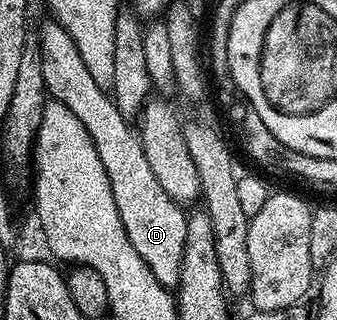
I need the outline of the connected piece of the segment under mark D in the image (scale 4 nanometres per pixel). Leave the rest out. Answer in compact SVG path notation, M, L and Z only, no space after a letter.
M48 20L36 31L39 40L39 52L43 56L43 84L45 93L52 101L62 102L87 128L95 144L96 152L103 161L103 168L107 172L108 182L111 184L112 196L115 197L116 208L119 209L120 219L123 220L125 234L131 241L132 247L148 265L155 278L167 288L176 287L180 283L181 271L184 267L185 246L188 242L188 215L183 212L184 207L170 198L163 186L155 177L145 152L142 148L140 135L131 127L130 119L119 112L116 101L111 97L110 91L103 88L91 76L87 64L83 64L83 56L79 56L79 48L75 40L71 40L69 30L63 28L60 22Z

